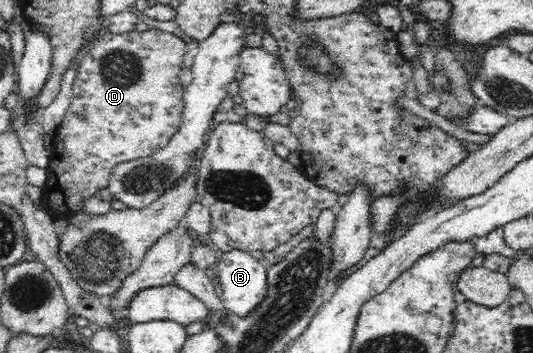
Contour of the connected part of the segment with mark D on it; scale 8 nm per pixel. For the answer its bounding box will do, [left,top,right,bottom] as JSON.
[37,29,186,219]

